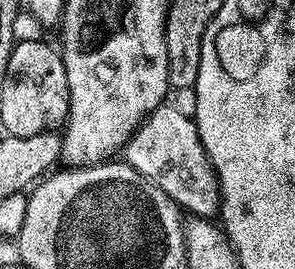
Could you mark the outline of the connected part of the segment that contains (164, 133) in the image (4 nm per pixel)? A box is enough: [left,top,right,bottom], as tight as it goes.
[123,104,222,220]

